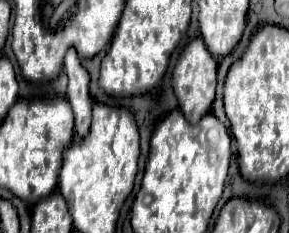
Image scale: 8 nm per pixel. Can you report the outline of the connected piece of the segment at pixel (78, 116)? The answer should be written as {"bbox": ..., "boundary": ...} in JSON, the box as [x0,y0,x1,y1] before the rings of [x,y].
{"bbox":[65,47,91,137],"boundary":[[[71,47],[65,55],[65,73],[69,77],[67,99],[75,113],[75,133],[79,137],[87,135],[91,125],[91,93],[89,93],[89,73],[83,69],[77,51]]]}

